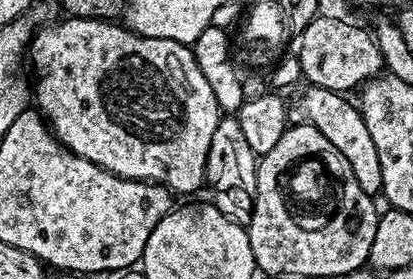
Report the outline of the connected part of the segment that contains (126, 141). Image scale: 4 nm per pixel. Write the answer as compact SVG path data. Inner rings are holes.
M63 18L63 23L54 23L51 27L39 26L35 30L28 48L28 59L34 62L38 70L38 87L33 88L32 95L38 104L37 110L46 120L54 133L54 138L72 153L84 157L88 161L111 171L119 179L138 179L142 183L158 183L171 193L179 191L182 195L190 195L202 182L208 179L206 162L208 161L209 146L212 145L212 133L220 118L220 108L217 99L212 93L212 87L200 73L200 65L196 61L193 50L180 41L168 41L160 37L144 37L137 35L124 25L104 19L76 19Z

